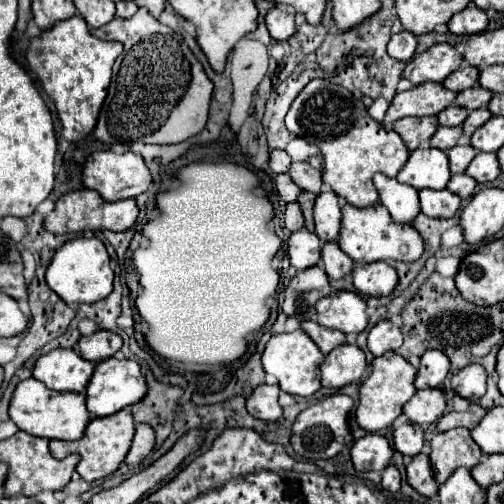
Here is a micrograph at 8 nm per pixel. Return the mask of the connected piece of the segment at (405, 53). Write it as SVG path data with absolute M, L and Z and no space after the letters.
M408 30L400 32L400 34L394 34L392 40L388 42L388 56L396 58L396 60L412 60L416 52L416 36Z

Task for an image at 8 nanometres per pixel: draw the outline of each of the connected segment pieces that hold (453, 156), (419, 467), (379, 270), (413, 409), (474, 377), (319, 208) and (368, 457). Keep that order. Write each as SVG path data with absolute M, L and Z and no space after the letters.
M456 146L456 148L450 148L450 152L448 152L450 172L452 174L462 174L468 168L468 164L472 162L474 156L476 156L476 150L472 146Z
M418 454L414 456L408 466L406 466L406 476L408 476L408 484L420 492L422 496L426 498L432 498L436 496L438 492L438 484L432 476L432 470L430 470L430 460L426 454Z
M370 262L352 270L352 280L362 296L390 296L398 276L386 262Z
M428 388L428 390L416 390L416 394L404 404L402 412L404 416L408 416L410 422L418 426L428 426L442 416L444 408L446 408L444 392Z
M470 364L452 376L452 388L466 400L478 400L486 392L486 372L480 364Z
M322 190L316 196L314 222L316 222L316 236L320 238L320 242L330 242L330 240L338 238L338 230L340 230L340 200L338 200L336 192Z
M366 434L364 438L356 440L352 446L352 462L356 472L382 472L392 458L392 446L380 434Z

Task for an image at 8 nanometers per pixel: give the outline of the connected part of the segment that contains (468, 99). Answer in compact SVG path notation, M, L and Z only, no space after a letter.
M474 86L474 88L468 88L468 90L462 90L458 92L458 98L456 98L456 104L464 106L468 112L470 110L476 110L476 108L482 108L488 104L488 100L492 98L494 94L488 92L486 88L480 88L480 86Z

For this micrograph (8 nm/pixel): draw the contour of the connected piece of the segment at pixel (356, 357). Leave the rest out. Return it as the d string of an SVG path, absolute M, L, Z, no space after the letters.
M340 344L336 350L326 354L324 364L320 366L322 372L322 386L326 388L344 388L352 382L358 382L366 370L364 352L358 344Z

